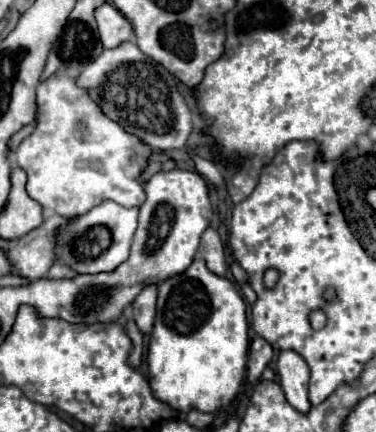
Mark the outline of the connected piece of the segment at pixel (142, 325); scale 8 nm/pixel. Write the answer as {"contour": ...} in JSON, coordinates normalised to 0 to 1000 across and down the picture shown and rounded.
{"contour":[[[386,662],[375,681],[354,699],[354,736],[380,773],[402,769],[412,741],[412,699],[418,699],[418,662]]]}

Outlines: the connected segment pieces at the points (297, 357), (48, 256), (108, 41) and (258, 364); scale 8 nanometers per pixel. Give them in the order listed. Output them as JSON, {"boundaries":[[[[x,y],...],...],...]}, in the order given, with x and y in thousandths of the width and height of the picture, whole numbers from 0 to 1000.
{"boundaries":[[[[747,810],[737,829],[737,866],[763,917],[763,931],[795,954],[816,954],[827,944],[816,921],[816,884],[822,884],[822,847],[801,819],[779,810]]],[[[152,495],[136,500],[136,505],[125,505],[104,528],[82,532],[61,551],[51,551],[45,569],[19,583],[19,593],[24,593],[24,602],[29,602],[35,620],[40,620],[40,630],[51,639],[66,639],[77,648],[98,648],[98,644],[114,644],[125,634],[125,625],[146,606],[146,593],[141,593],[141,537],[152,537],[152,528],[173,528],[173,509],[189,509],[189,505],[152,500]]],[[[279,5],[274,14],[263,14],[253,23],[253,42],[279,111],[311,111],[311,102],[354,88],[354,60],[343,56],[343,46],[332,46],[332,37],[322,37],[322,28],[311,28],[301,9]]],[[[673,782],[662,806],[662,843],[657,843],[657,880],[684,884],[694,875],[694,861],[715,843],[726,824],[726,806],[705,782]]]]}

